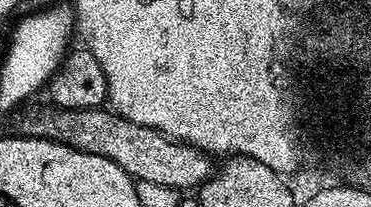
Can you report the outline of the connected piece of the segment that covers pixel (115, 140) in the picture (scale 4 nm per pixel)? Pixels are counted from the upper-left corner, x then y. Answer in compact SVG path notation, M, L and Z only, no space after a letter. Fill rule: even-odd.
M108 108L100 109L29 109L17 121L16 132L23 137L43 137L59 141L72 149L103 155L111 163L119 163L134 182L146 181L178 191L196 190L215 172L215 161L208 152L184 141L175 141L146 125L136 125L118 117ZM185 189L185 190L184 190Z

